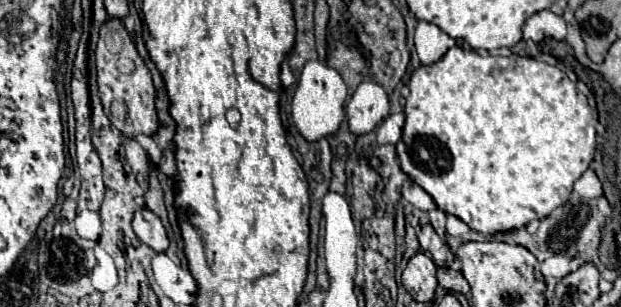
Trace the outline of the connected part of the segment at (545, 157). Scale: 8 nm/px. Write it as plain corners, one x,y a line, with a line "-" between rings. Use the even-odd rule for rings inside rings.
455,45
435,65
419,67
411,75
409,89
411,89
411,93
409,93
409,97
405,101
405,109
403,109
405,111
403,135
401,135
401,139
395,147
397,155
399,155
401,169
419,187
423,187
427,193
431,193
431,197
435,199
435,203
441,211
459,217
461,221
465,221
471,229
475,229
479,233
493,235
493,233
499,233
499,231
513,231
513,229
525,227
533,219
543,219
543,217
551,215
551,211
555,211
557,207
567,203
567,199
573,191
575,179
581,173
585,173
589,163
593,161
598,120
593,116
593,109
589,107
587,97
577,89
577,85
561,69
551,67
549,63
537,61
533,57
519,57
519,55
509,55
509,57
479,55
477,51
467,51
459,45

